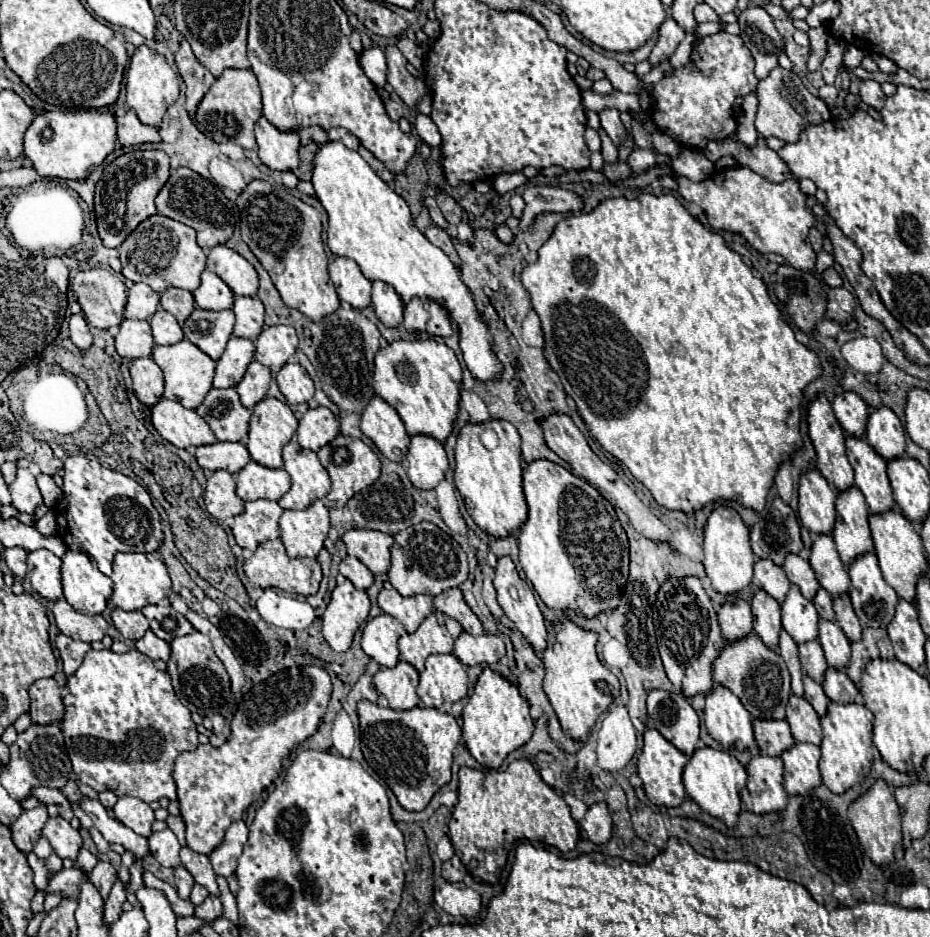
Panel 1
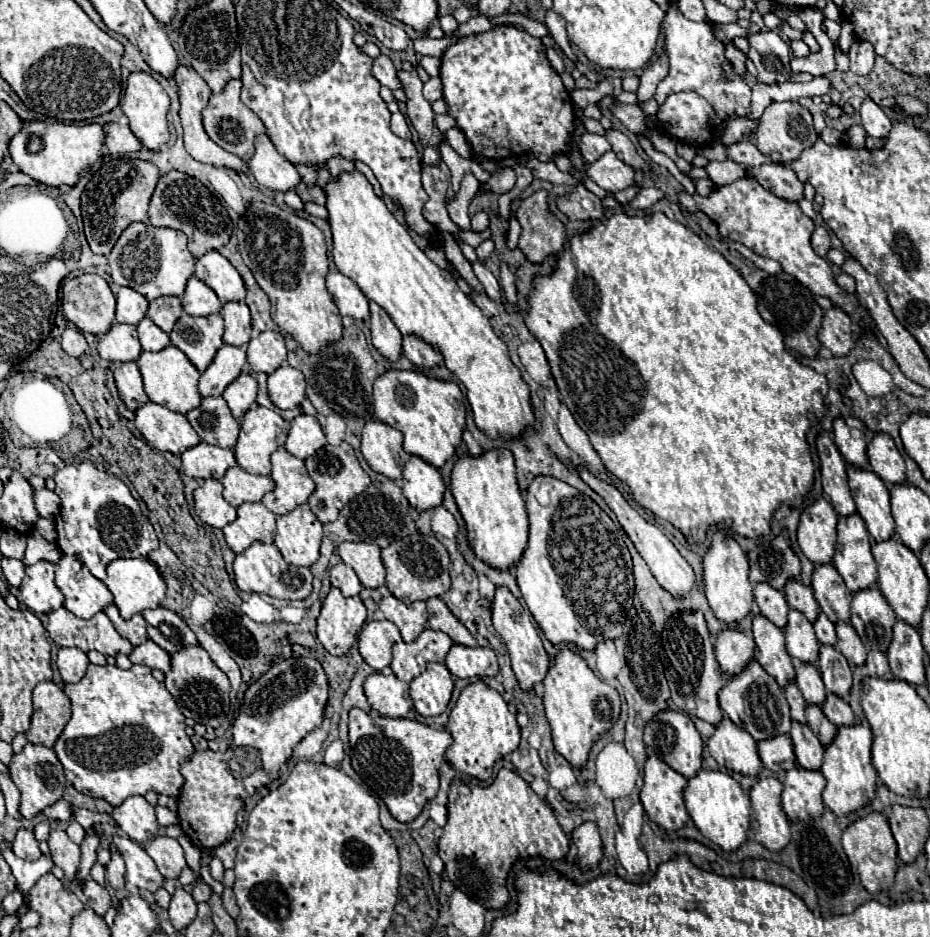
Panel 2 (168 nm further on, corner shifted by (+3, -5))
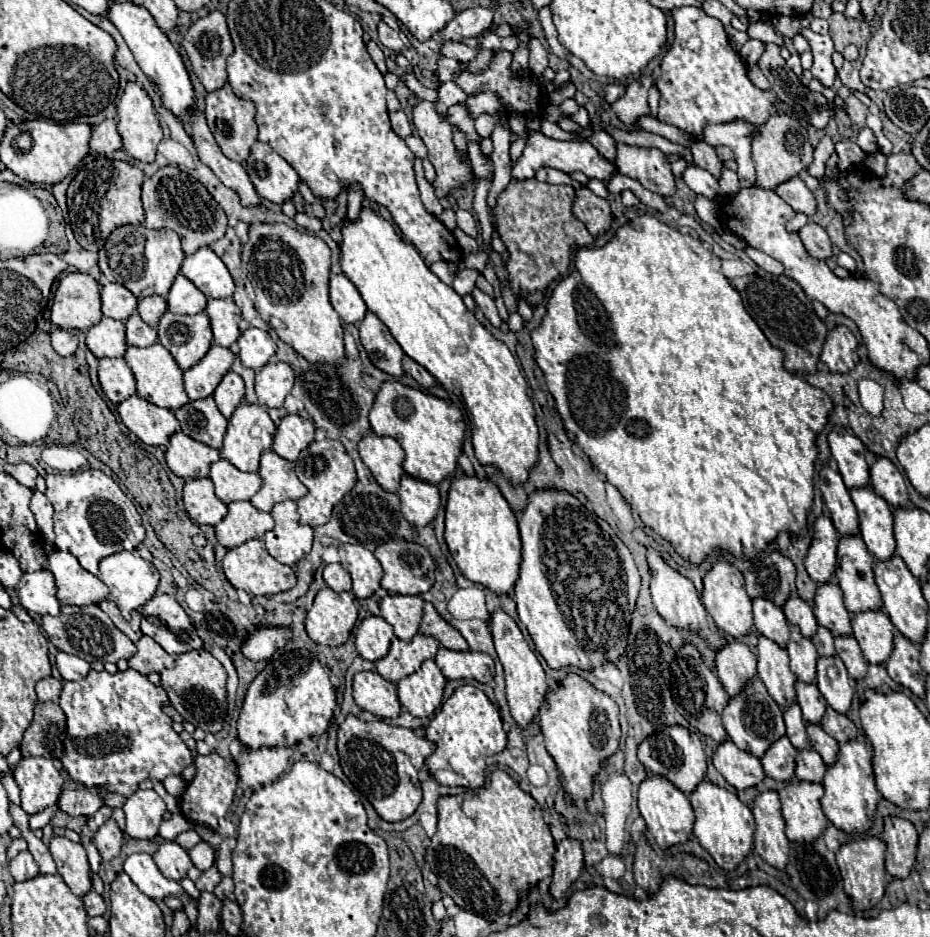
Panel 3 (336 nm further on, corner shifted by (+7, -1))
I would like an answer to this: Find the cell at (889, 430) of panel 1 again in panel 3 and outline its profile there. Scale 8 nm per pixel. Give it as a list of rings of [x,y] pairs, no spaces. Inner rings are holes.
[[[877,456],[869,472],[871,472],[871,486],[877,494],[881,494],[893,508],[907,506],[909,494],[907,494],[905,478],[889,458]]]

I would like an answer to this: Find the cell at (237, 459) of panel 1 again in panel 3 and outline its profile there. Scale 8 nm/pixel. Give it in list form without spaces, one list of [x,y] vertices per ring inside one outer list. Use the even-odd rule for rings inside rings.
[[[183,432],[171,436],[165,456],[171,472],[181,478],[207,478],[211,464],[221,458],[217,448],[191,440]]]

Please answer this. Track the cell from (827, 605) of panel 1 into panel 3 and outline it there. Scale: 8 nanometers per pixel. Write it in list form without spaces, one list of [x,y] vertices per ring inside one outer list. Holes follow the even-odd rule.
[[[823,626],[817,628],[817,634],[813,636],[813,644],[815,644],[819,656],[833,656],[833,654],[835,654],[833,634],[827,632],[827,628],[823,628]]]

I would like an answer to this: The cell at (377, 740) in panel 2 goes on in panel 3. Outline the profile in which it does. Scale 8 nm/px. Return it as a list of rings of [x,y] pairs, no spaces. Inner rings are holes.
[[[347,714],[339,726],[337,750],[345,776],[351,780],[387,822],[399,822],[409,818],[423,800],[419,770],[425,760],[435,752],[435,742],[417,734],[411,728],[391,726],[383,720],[363,722],[353,714]]]

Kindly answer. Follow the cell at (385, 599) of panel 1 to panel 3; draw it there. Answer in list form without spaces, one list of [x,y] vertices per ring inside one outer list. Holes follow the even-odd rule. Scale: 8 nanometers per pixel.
[[[385,596],[379,600],[381,616],[395,628],[395,636],[401,640],[411,640],[421,624],[423,598],[421,596]]]

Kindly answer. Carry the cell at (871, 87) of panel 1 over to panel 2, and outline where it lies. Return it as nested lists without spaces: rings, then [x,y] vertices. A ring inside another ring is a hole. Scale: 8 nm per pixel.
[[[865,100],[859,112],[861,112],[861,126],[865,128],[867,136],[873,136],[873,138],[887,138],[889,136],[891,120],[873,100]]]

